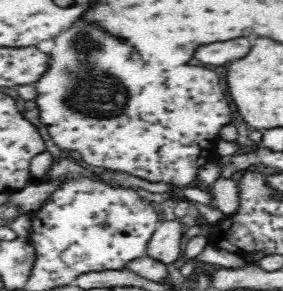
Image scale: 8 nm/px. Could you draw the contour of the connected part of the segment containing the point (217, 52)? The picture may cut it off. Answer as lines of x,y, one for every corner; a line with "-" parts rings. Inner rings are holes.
250,38
218,42
218,46
206,46
206,50
202,50
202,54
198,54
198,60
202,60
204,64
212,64
212,66
236,62
238,58
242,60
242,58
246,58
246,54
250,54
252,44
254,44
254,40
250,40

